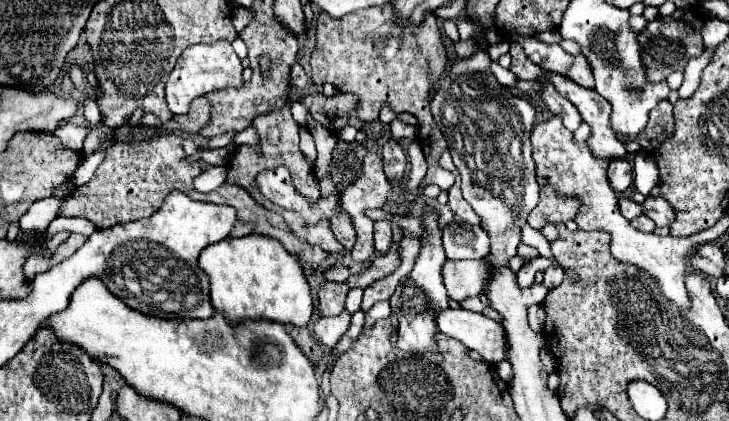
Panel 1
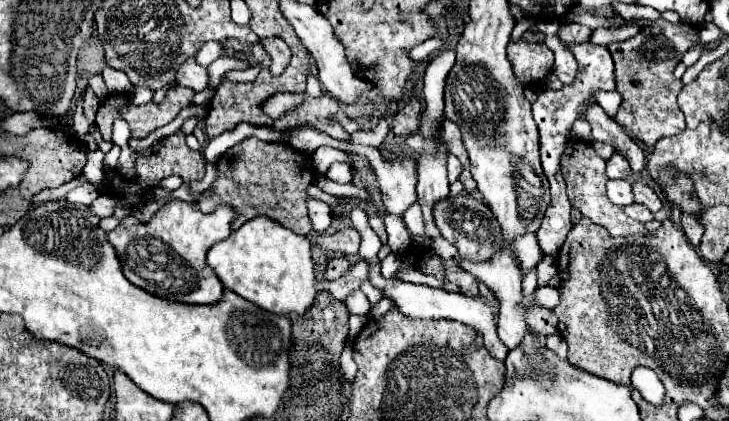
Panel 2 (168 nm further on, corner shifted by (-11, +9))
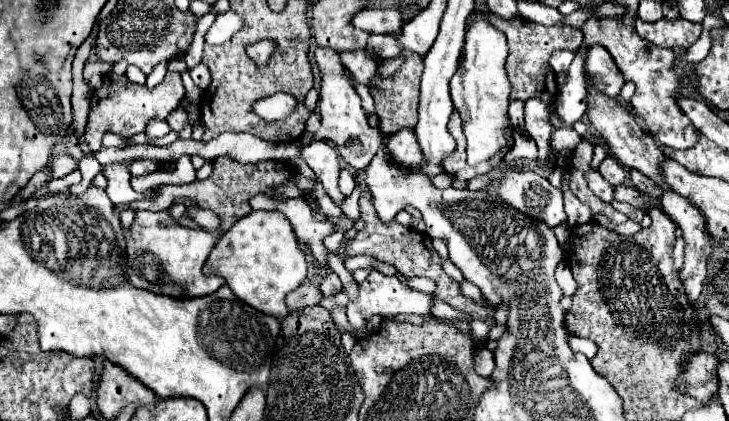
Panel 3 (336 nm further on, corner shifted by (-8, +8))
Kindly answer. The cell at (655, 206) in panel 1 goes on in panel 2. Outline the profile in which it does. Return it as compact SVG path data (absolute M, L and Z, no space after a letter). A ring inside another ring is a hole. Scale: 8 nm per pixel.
M636 182L634 184L634 194L636 194L636 202L638 204L644 204L650 212L658 212L660 208L662 208L662 200L660 200L660 196L648 186L648 184L644 184L644 182Z

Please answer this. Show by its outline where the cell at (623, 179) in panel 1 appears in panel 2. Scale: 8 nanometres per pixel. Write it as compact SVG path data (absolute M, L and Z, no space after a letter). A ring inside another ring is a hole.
M614 152L614 156L606 162L608 166L606 166L606 174L608 174L608 178L626 178L626 176L630 176L632 174L632 168L628 166L628 162L622 158L622 154L618 154L618 152Z

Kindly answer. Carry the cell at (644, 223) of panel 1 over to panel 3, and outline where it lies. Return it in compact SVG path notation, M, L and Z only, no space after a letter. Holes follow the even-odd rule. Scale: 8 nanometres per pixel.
M613 200L612 206L617 209L617 211L621 211L621 213L625 213L631 221L635 221L635 223L641 223L643 221L643 217L645 217L645 213L643 213L643 209L637 209L637 207L633 207L633 205L625 205L625 203Z

